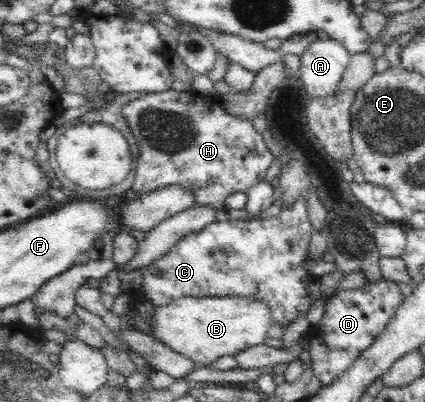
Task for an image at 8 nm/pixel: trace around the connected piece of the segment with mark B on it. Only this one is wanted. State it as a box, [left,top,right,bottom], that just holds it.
[151,295,273,367]

